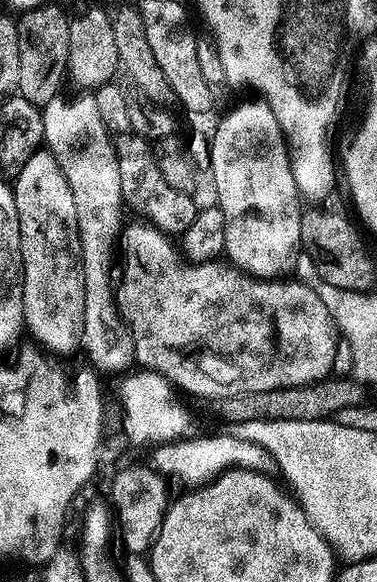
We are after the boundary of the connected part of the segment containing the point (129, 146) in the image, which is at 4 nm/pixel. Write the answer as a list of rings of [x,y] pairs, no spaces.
[[[124,130],[121,136],[115,137],[116,157],[119,158],[118,170],[122,178],[122,194],[124,195],[125,205],[129,209],[132,208],[137,212],[141,221],[147,222],[153,228],[157,228],[159,232],[165,234],[183,234],[191,224],[196,220],[198,204],[192,201],[193,197],[182,190],[174,190],[174,186],[170,186],[170,182],[166,182],[166,178],[162,178],[162,170],[158,170],[158,162],[154,155],[154,148],[149,141],[144,140],[141,136],[137,136],[131,130]]]

